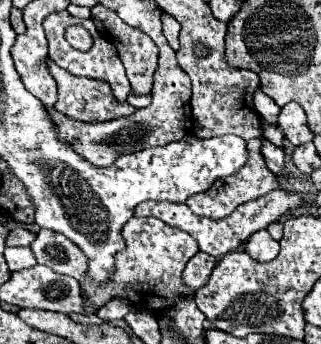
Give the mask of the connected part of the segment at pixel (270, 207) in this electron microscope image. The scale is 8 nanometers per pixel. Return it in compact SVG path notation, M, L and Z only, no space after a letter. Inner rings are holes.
M273 190L269 192L267 196L261 196L249 204L243 204L239 206L231 216L227 218L221 218L221 220L213 220L213 218L203 218L203 216L197 216L189 210L187 204L175 204L175 202L143 202L135 208L135 214L133 216L155 216L163 222L167 222L169 226L177 226L181 230L185 230L187 234L195 236L195 240L199 242L201 246L201 252L207 252L215 258L223 258L225 254L229 252L235 252L241 244L247 242L247 238L253 234L253 232L259 232L263 228L267 228L271 222L279 220L281 214L293 210L293 208L299 208L303 206L303 198L299 198L297 194L287 194L283 190Z

